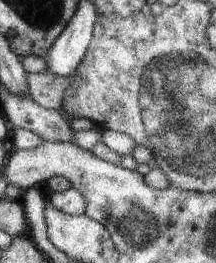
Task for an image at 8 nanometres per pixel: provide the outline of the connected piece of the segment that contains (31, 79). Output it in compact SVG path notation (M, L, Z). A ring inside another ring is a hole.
M44 69L38 73L26 72L26 83L29 95L38 105L44 109L57 110L62 105L69 78L48 73Z

